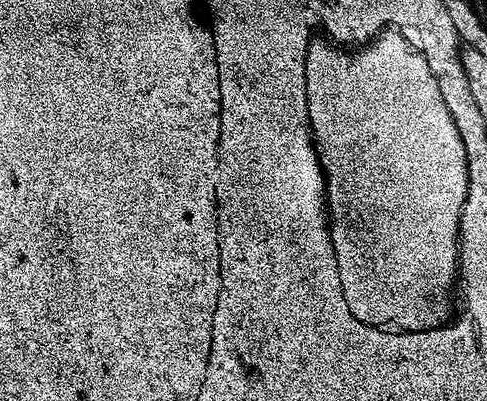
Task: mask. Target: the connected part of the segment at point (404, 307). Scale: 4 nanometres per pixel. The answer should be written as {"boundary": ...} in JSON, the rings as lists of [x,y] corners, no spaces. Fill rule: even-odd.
{"boundary":[[[388,28],[388,29],[385,29],[385,30],[384,30],[384,31],[383,31],[383,32],[381,32],[381,33],[379,33],[379,34],[377,34],[377,35],[376,35],[376,37],[375,37],[375,38],[373,38],[373,39],[372,39],[372,41],[370,41],[370,42],[366,42],[366,43],[363,43],[363,45],[361,45],[361,46],[360,46],[360,47],[359,47],[359,48],[356,48],[356,49],[353,49],[353,50],[351,50],[351,49],[348,49],[348,48],[341,48],[341,47],[340,47],[340,46],[339,46],[339,45],[336,45],[336,44],[333,44],[333,43],[332,43],[332,42],[331,42],[331,41],[328,41],[328,40],[323,40],[323,41],[324,41],[324,42],[312,42],[312,43],[310,43],[310,44],[309,44],[309,46],[308,46],[308,51],[306,51],[306,52],[305,52],[305,54],[302,54],[302,98],[303,98],[303,101],[304,101],[304,102],[305,102],[305,103],[306,103],[306,105],[307,105],[307,108],[308,108],[308,125],[309,125],[309,127],[310,127],[310,137],[311,137],[311,139],[312,139],[312,141],[313,141],[313,143],[314,143],[314,149],[315,149],[315,151],[316,151],[316,156],[317,156],[317,159],[318,159],[318,161],[319,161],[319,164],[320,164],[320,168],[321,168],[321,170],[323,170],[323,171],[324,171],[324,193],[325,193],[325,195],[326,195],[326,209],[327,209],[327,211],[328,211],[328,221],[329,221],[329,223],[328,223],[328,231],[329,231],[329,232],[330,232],[330,240],[331,240],[331,241],[332,241],[332,247],[333,247],[333,248],[334,248],[334,256],[335,256],[335,257],[336,257],[336,269],[335,269],[335,271],[334,271],[334,274],[335,274],[335,277],[336,277],[336,278],[337,278],[337,279],[338,279],[338,294],[339,294],[339,297],[340,297],[340,298],[341,298],[341,299],[342,299],[342,305],[343,305],[343,307],[344,307],[344,309],[345,309],[345,310],[347,310],[347,311],[348,311],[348,313],[350,313],[350,314],[352,314],[352,315],[354,315],[354,317],[355,317],[355,318],[356,318],[356,319],[357,319],[357,320],[359,320],[359,322],[360,322],[360,325],[361,325],[361,327],[364,327],[364,328],[368,328],[368,326],[380,326],[380,327],[376,327],[376,328],[391,328],[391,329],[392,329],[392,330],[393,330],[393,331],[396,331],[396,332],[427,332],[427,331],[430,331],[430,330],[434,330],[434,329],[437,329],[437,328],[439,328],[439,327],[441,327],[441,326],[443,326],[443,325],[445,325],[445,323],[447,323],[447,322],[448,322],[448,321],[449,321],[449,318],[450,318],[450,315],[448,315],[448,313],[450,313],[450,312],[451,312],[451,310],[452,310],[452,294],[453,294],[453,298],[454,298],[454,291],[455,291],[455,290],[456,290],[456,289],[457,289],[457,286],[458,286],[458,267],[459,267],[459,264],[460,264],[460,213],[461,213],[461,212],[462,212],[462,204],[463,204],[463,203],[464,203],[464,201],[465,201],[465,200],[466,200],[466,192],[467,192],[467,191],[468,191],[468,161],[467,161],[467,160],[466,160],[466,148],[465,148],[465,147],[464,147],[464,145],[463,145],[463,144],[462,144],[462,136],[461,136],[461,135],[460,135],[460,133],[459,133],[459,132],[458,132],[458,128],[457,128],[457,127],[456,127],[456,125],[455,125],[455,124],[454,124],[454,120],[453,120],[453,119],[452,119],[452,117],[451,117],[451,116],[450,116],[450,108],[446,108],[446,100],[442,100],[442,92],[441,92],[441,91],[440,91],[440,85],[439,85],[439,84],[438,84],[438,80],[437,80],[437,79],[436,79],[436,77],[435,77],[435,76],[434,76],[434,72],[430,72],[430,64],[429,64],[429,63],[428,63],[428,61],[427,61],[427,60],[425,60],[425,58],[424,58],[424,57],[423,57],[423,56],[421,56],[421,55],[420,55],[420,52],[419,52],[419,51],[418,51],[418,50],[415,50],[415,48],[413,48],[413,47],[412,47],[412,45],[411,45],[411,44],[410,44],[410,43],[409,43],[409,42],[408,42],[408,41],[407,41],[407,40],[406,40],[406,39],[404,39],[404,36],[403,36],[403,34],[401,34],[401,33],[399,33],[399,32],[397,32],[397,31],[396,31],[396,30],[395,30],[395,29],[392,29],[392,28]]]}

